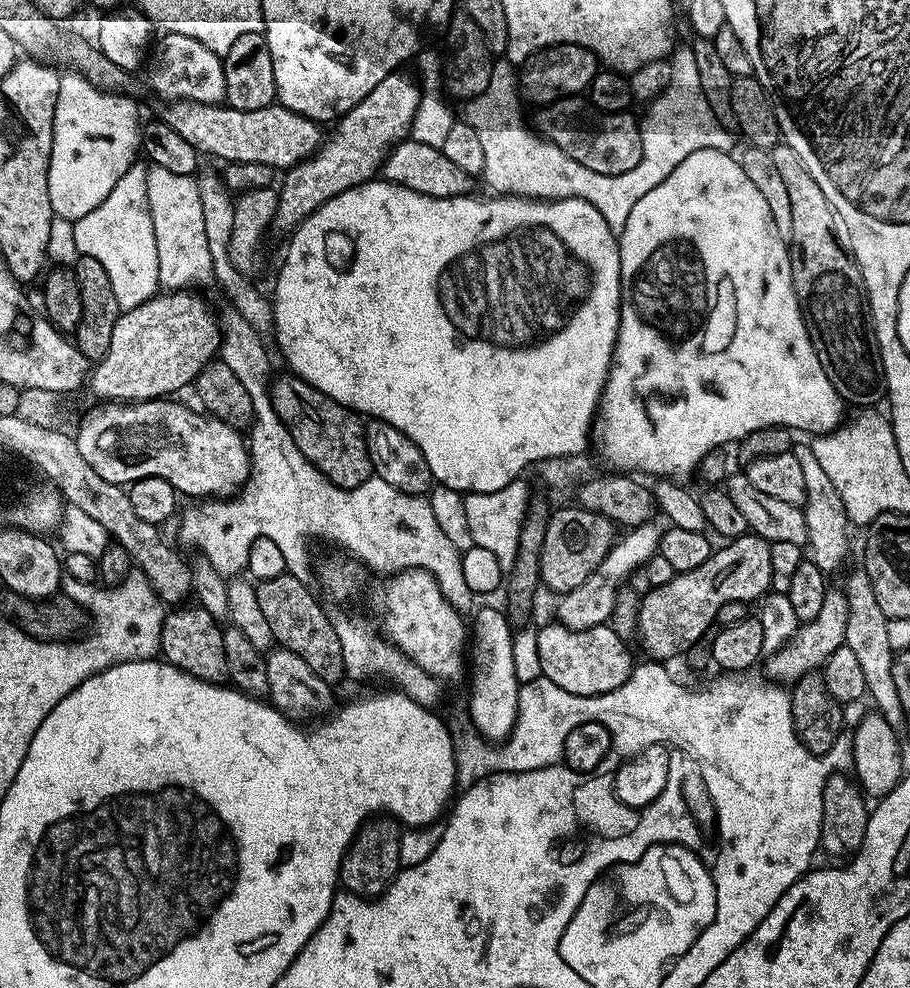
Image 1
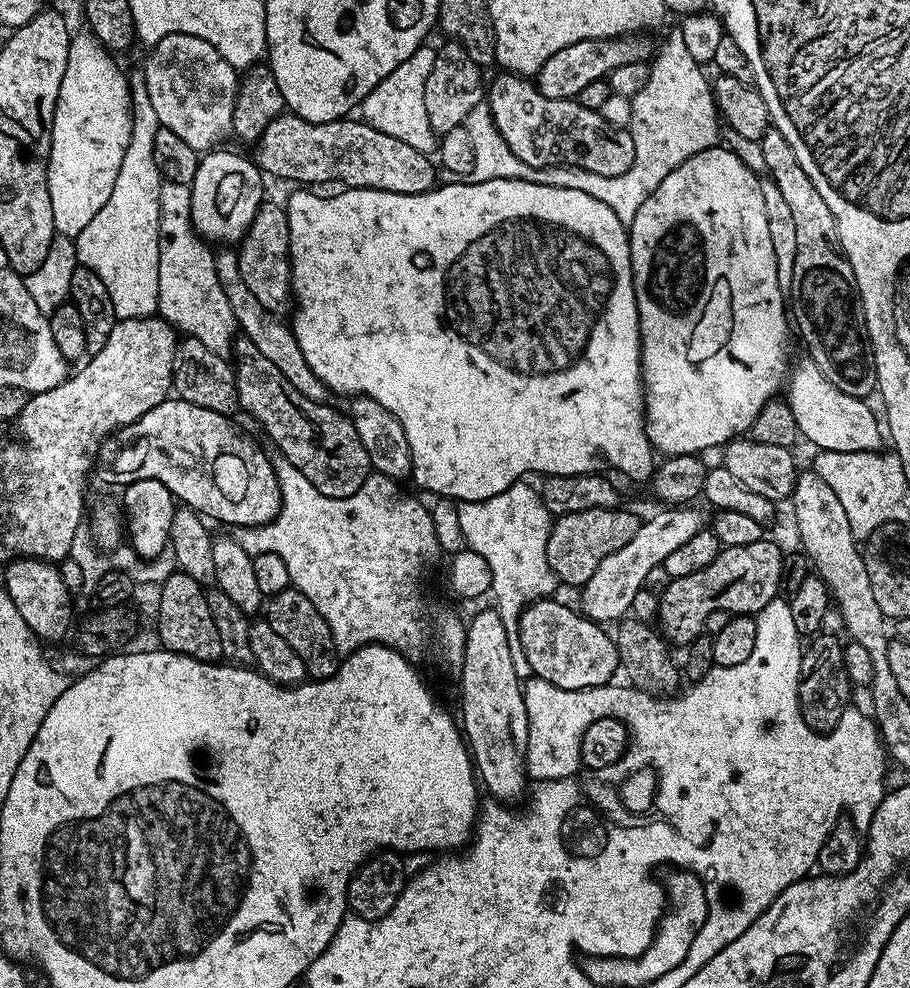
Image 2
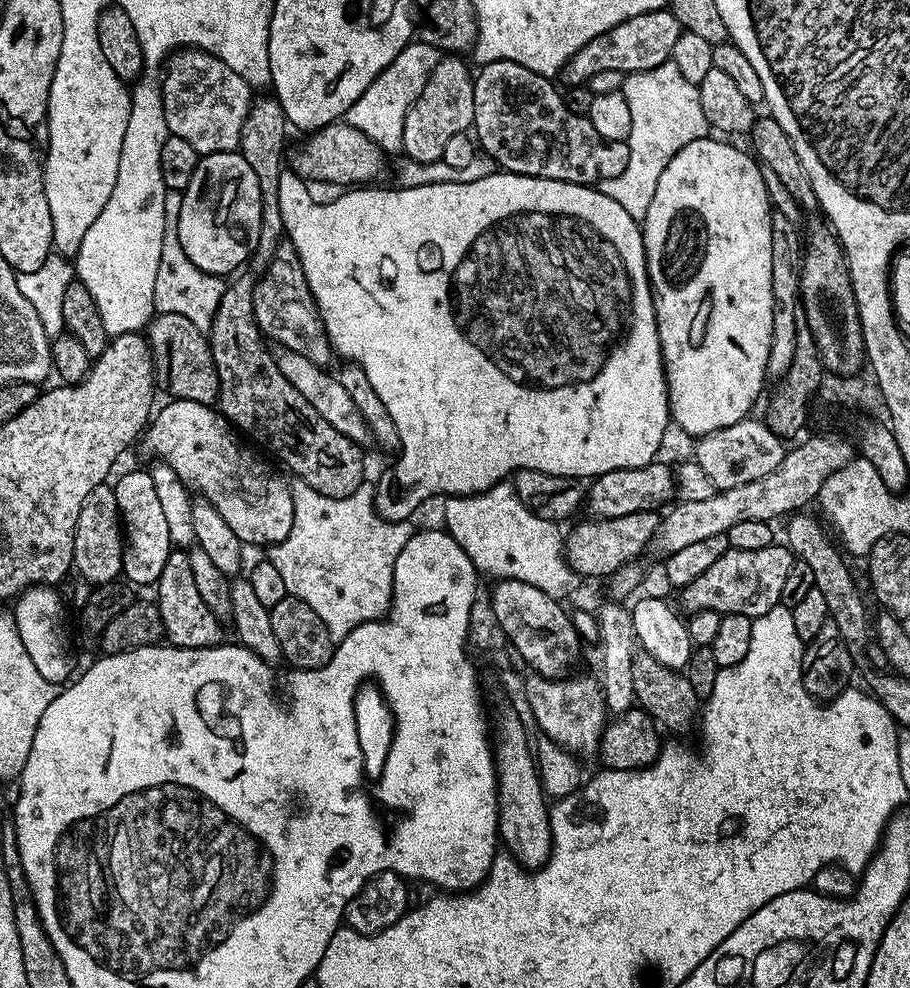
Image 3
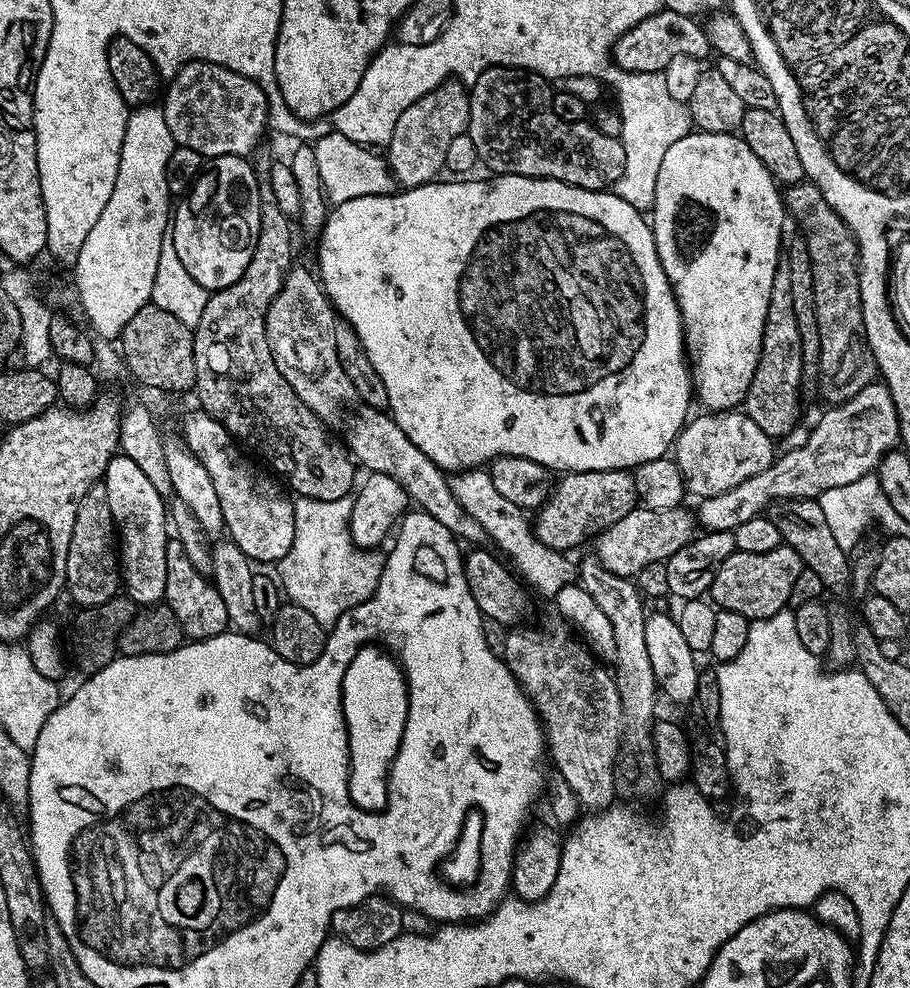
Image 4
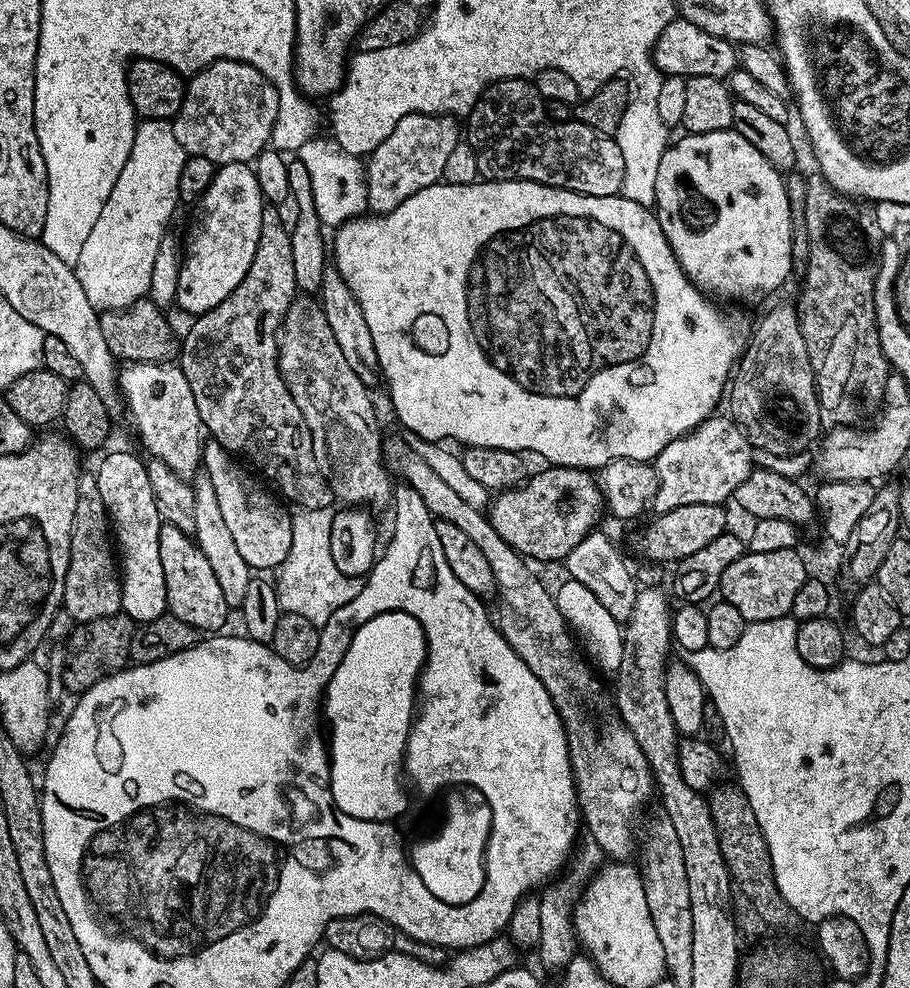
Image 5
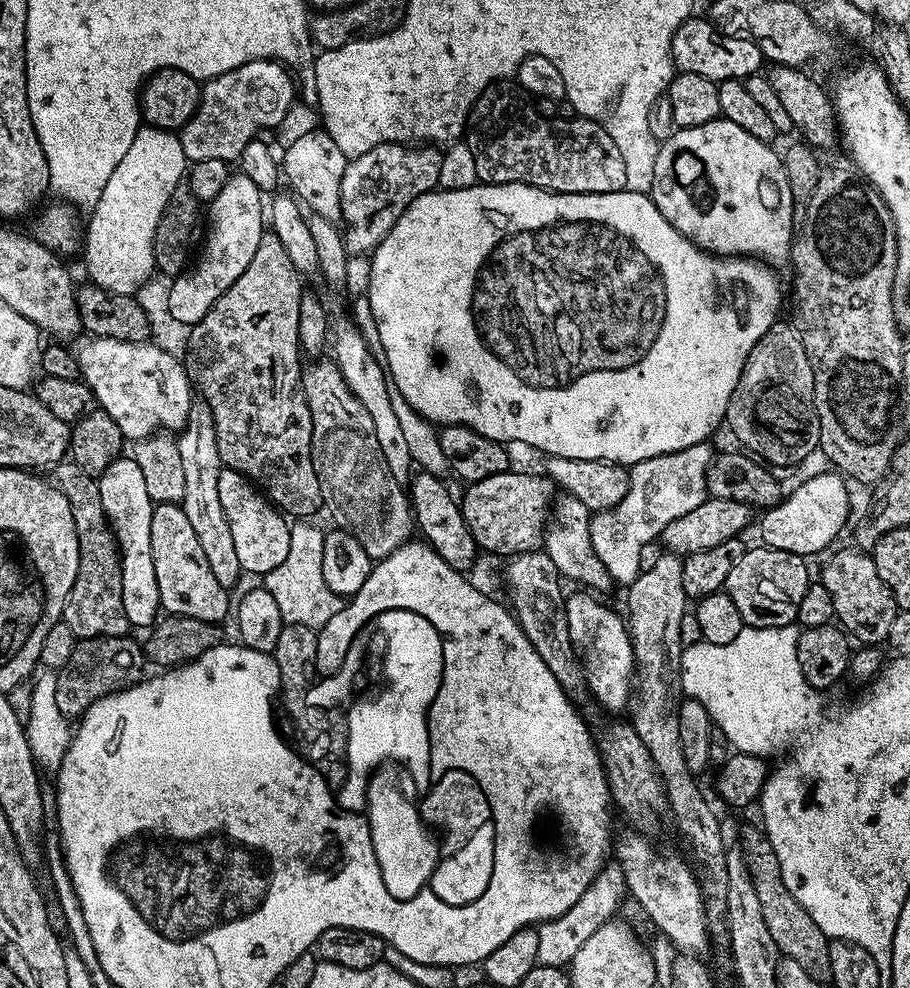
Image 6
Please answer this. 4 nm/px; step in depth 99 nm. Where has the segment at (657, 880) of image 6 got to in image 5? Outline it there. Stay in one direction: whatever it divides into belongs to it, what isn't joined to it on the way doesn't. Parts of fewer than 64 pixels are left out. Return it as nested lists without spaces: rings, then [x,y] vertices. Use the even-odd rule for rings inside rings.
[[[385,439],[382,444],[382,459],[389,473],[395,474],[397,477],[400,475],[399,479],[403,483],[414,486],[414,490],[418,494],[422,494],[425,508],[431,510],[436,520],[445,520],[458,526],[458,530],[463,530],[470,537],[470,542],[475,542],[478,550],[482,550],[486,562],[490,562],[490,570],[494,570],[494,578],[496,579],[495,595],[500,596],[500,620],[498,616],[500,633],[504,635],[506,642],[510,642],[514,654],[518,654],[518,658],[522,658],[522,662],[526,662],[526,666],[530,666],[532,673],[540,679],[542,686],[546,686],[552,704],[560,715],[560,721],[564,723],[564,734],[568,741],[568,753],[572,763],[572,777],[576,783],[578,812],[582,820],[584,816],[584,824],[588,827],[589,834],[592,835],[589,836],[591,843],[600,846],[605,857],[611,858],[613,861],[631,861],[634,856],[634,849],[638,844],[638,836],[636,840],[635,834],[632,833],[632,823],[636,820],[636,811],[647,802],[651,792],[653,795],[652,770],[646,762],[634,734],[630,734],[628,727],[621,724],[619,719],[612,718],[608,724],[608,736],[600,736],[594,708],[603,702],[604,696],[600,693],[599,682],[596,681],[595,674],[597,675],[597,673],[593,671],[589,661],[583,655],[580,657],[576,653],[577,641],[566,623],[565,613],[564,616],[560,613],[560,608],[556,605],[555,598],[548,593],[547,586],[532,573],[533,565],[520,553],[515,552],[506,542],[502,542],[502,538],[494,530],[492,523],[488,521],[487,515],[470,506],[453,487],[442,482],[442,479],[438,478],[438,475],[430,470],[430,466],[411,448],[407,439]]]

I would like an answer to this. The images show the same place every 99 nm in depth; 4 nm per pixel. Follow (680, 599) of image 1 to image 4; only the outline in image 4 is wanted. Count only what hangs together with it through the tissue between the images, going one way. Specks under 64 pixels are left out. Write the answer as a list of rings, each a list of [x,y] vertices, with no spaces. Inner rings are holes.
[[[787,546],[766,550],[766,554],[734,551],[716,572],[710,589],[711,603],[717,609],[742,614],[749,622],[770,618],[789,607],[790,589],[804,567],[796,551]]]

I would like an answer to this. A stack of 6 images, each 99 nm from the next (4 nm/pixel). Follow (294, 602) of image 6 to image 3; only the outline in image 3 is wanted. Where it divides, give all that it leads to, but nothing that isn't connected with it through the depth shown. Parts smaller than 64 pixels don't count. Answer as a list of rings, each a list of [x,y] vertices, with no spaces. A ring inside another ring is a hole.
[[[366,478],[349,496],[333,500],[319,496],[309,484],[293,483],[294,522],[286,539],[271,549],[270,564],[282,574],[285,593],[295,593],[296,584],[316,580],[320,592],[300,592],[298,599],[322,618],[334,642],[366,622],[387,616],[392,607],[396,559],[414,531],[411,523],[383,520],[377,515],[372,505],[373,487],[373,481]],[[328,580],[340,580],[340,592],[324,592]]]

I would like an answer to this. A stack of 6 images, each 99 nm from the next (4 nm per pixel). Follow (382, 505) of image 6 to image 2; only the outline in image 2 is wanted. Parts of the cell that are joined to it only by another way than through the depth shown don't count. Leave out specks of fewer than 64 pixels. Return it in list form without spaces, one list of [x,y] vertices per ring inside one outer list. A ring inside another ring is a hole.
[[[264,202],[257,213],[254,214],[253,222],[248,228],[244,239],[238,244],[236,257],[238,258],[238,270],[242,270],[242,278],[246,286],[254,293],[254,298],[266,306],[266,310],[277,314],[289,311],[294,300],[292,290],[292,260],[288,256],[290,246],[290,226],[288,214],[283,207]]]

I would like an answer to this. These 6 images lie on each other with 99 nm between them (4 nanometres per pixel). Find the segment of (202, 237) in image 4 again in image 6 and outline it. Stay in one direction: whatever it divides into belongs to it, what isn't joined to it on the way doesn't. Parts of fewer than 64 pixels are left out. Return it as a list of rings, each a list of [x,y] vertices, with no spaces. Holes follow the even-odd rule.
[[[235,173],[231,175],[227,182],[226,186],[222,188],[220,194],[218,194],[217,198],[212,200],[209,203],[208,208],[210,208],[210,224],[206,226],[206,233],[202,242],[202,249],[204,248],[204,252],[201,254],[196,266],[191,265],[188,269],[185,269],[181,274],[176,276],[169,284],[171,284],[168,290],[168,296],[166,298],[166,310],[169,316],[178,324],[182,324],[185,328],[191,328],[193,325],[197,324],[209,313],[210,309],[213,308],[214,302],[218,300],[242,276],[242,273],[248,266],[250,266],[250,261],[254,258],[254,253],[258,250],[258,243],[261,241],[261,234],[266,230],[266,222],[262,220],[262,199],[264,199],[263,193],[260,188],[254,185],[254,182],[250,180],[250,178],[246,178],[246,176],[241,173]]]

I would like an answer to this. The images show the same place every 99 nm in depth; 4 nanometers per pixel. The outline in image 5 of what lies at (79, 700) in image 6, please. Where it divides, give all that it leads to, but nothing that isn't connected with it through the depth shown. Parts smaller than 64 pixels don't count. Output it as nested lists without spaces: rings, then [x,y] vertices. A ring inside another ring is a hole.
[[[118,611],[110,618],[94,618],[85,624],[77,624],[64,644],[66,660],[62,670],[62,682],[69,693],[79,694],[94,686],[102,678],[121,672],[130,660],[130,642],[137,630],[137,623]]]

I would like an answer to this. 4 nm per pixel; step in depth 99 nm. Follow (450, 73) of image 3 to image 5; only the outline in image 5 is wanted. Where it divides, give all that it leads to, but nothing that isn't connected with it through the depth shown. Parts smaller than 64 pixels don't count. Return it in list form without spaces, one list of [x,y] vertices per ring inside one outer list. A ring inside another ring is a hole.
[[[406,114],[406,118],[402,118],[402,122],[394,126],[394,130],[390,130],[390,138],[386,138],[382,146],[374,149],[366,160],[365,184],[368,191],[368,208],[373,213],[379,214],[394,210],[402,206],[406,198],[418,194],[418,190],[426,190],[432,184],[441,183],[446,170],[446,158],[454,150],[454,146],[462,140],[461,125],[459,128],[456,124],[459,123],[457,117],[454,116]]]

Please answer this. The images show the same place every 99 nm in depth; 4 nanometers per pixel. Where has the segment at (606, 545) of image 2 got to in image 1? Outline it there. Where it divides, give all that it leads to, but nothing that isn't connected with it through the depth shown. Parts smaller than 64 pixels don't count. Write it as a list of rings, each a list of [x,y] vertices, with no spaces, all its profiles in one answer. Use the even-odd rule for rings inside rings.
[[[579,506],[568,507],[557,507],[551,513],[540,558],[540,584],[560,594],[578,590],[584,585],[586,578],[590,578],[590,574],[598,570],[602,558],[606,558],[618,536],[617,525],[610,518]]]

